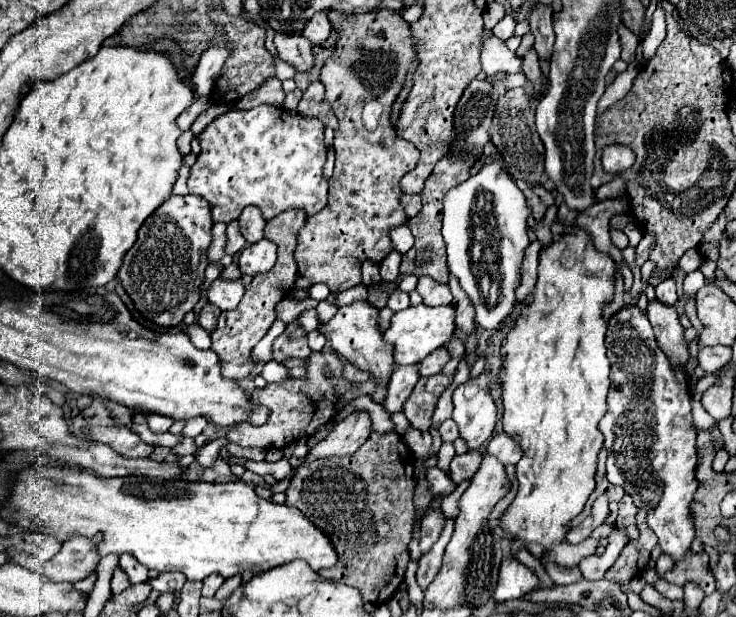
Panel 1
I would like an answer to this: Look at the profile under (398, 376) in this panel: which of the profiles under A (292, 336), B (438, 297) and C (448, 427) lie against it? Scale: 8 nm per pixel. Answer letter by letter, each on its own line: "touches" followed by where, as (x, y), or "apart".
A: apart
B: apart
C: apart

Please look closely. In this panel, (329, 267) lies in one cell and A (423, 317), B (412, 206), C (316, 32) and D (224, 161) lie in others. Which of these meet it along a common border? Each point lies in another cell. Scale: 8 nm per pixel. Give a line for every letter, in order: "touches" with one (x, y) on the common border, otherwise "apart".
A: apart
B: touches (402, 205)
C: touches (328, 19)
D: touches (326, 203)

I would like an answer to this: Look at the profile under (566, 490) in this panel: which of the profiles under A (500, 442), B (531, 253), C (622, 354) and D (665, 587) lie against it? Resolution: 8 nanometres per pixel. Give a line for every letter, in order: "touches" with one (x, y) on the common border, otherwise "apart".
A: touches (516, 444)
B: touches (537, 273)
C: touches (608, 387)
D: apart

